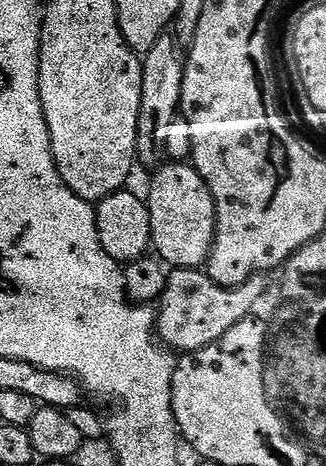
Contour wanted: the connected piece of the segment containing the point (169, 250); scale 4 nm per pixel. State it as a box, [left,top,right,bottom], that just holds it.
[145,163,215,269]

